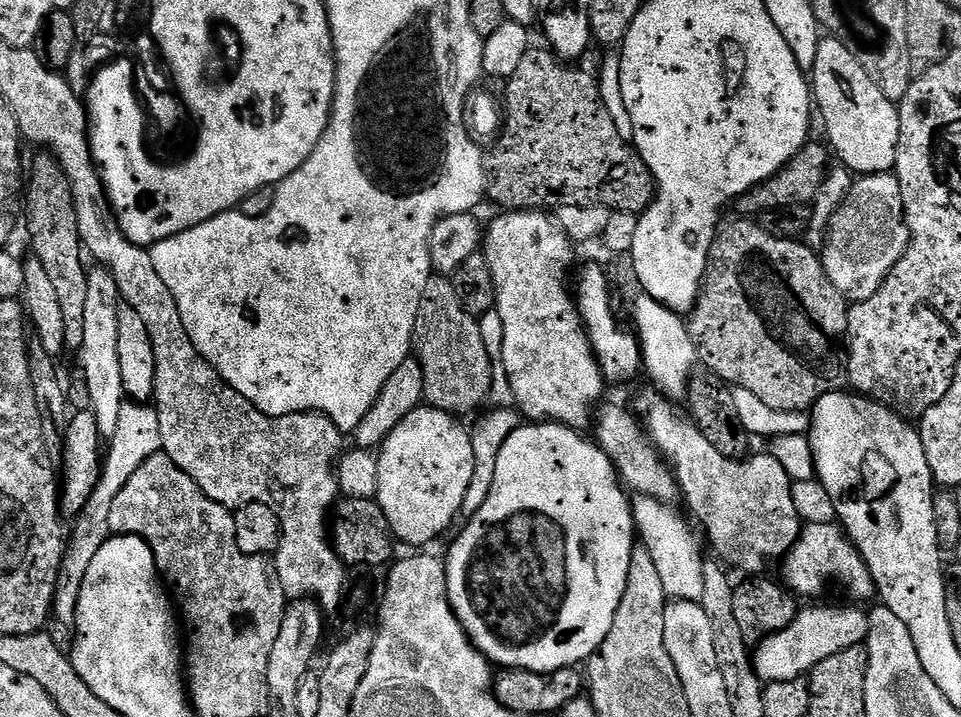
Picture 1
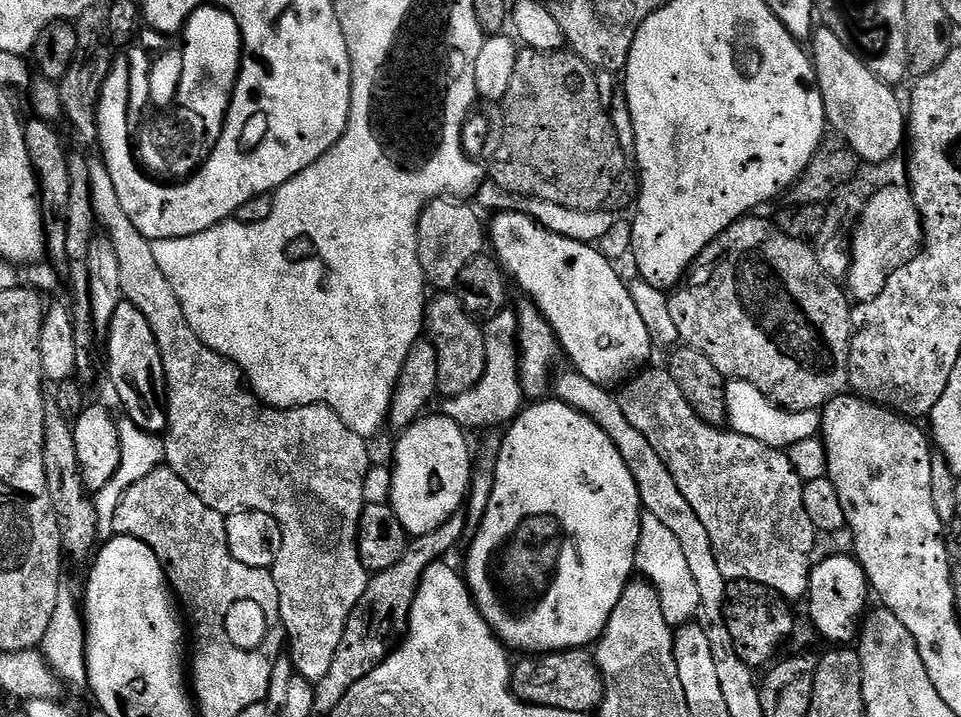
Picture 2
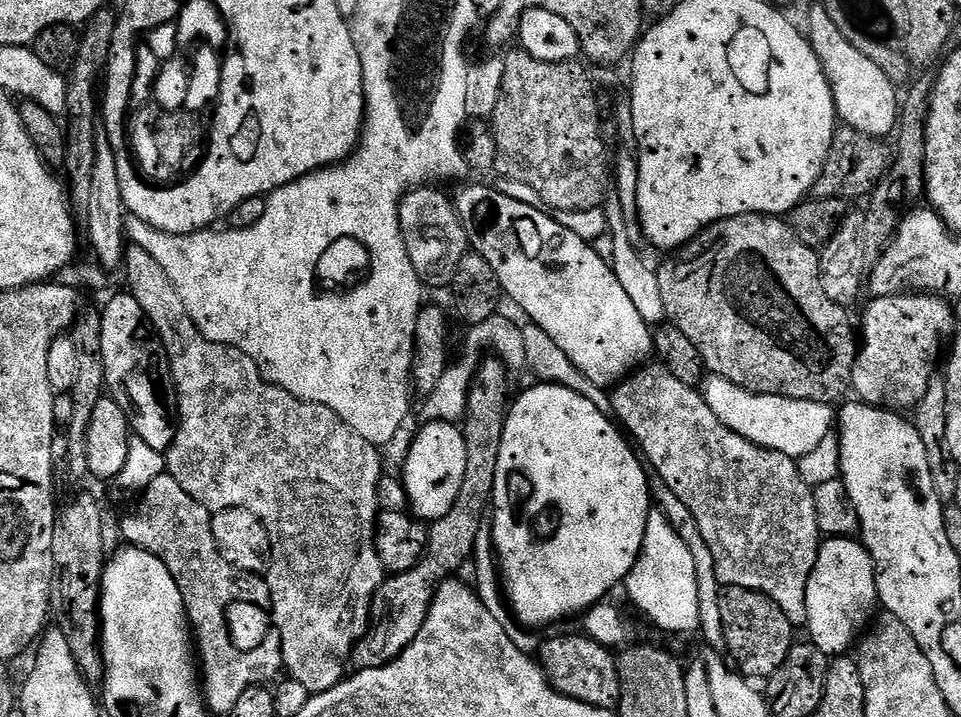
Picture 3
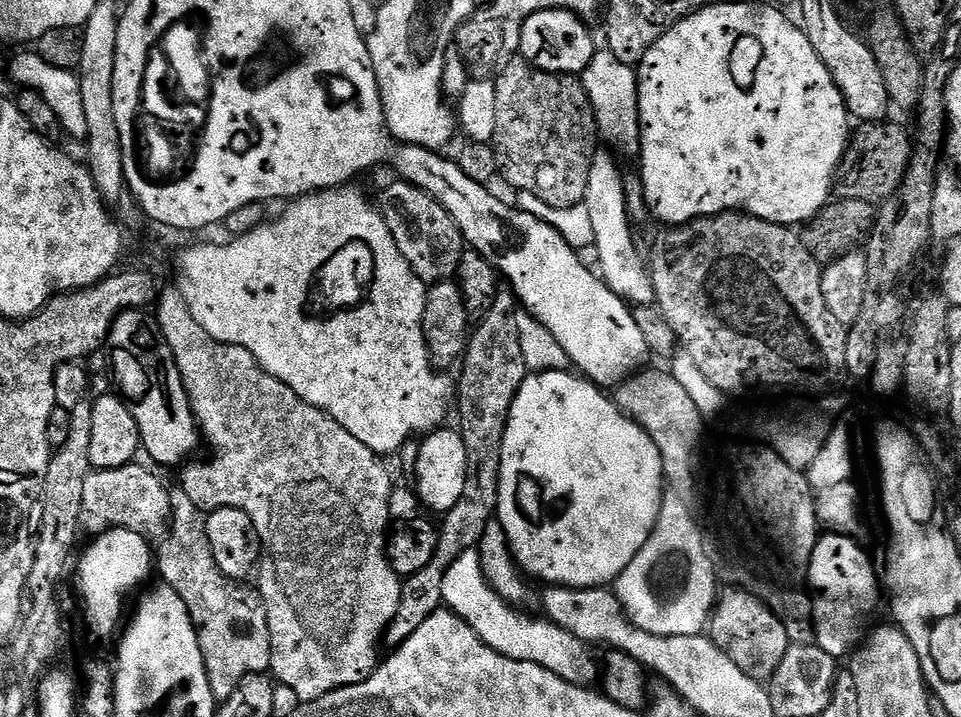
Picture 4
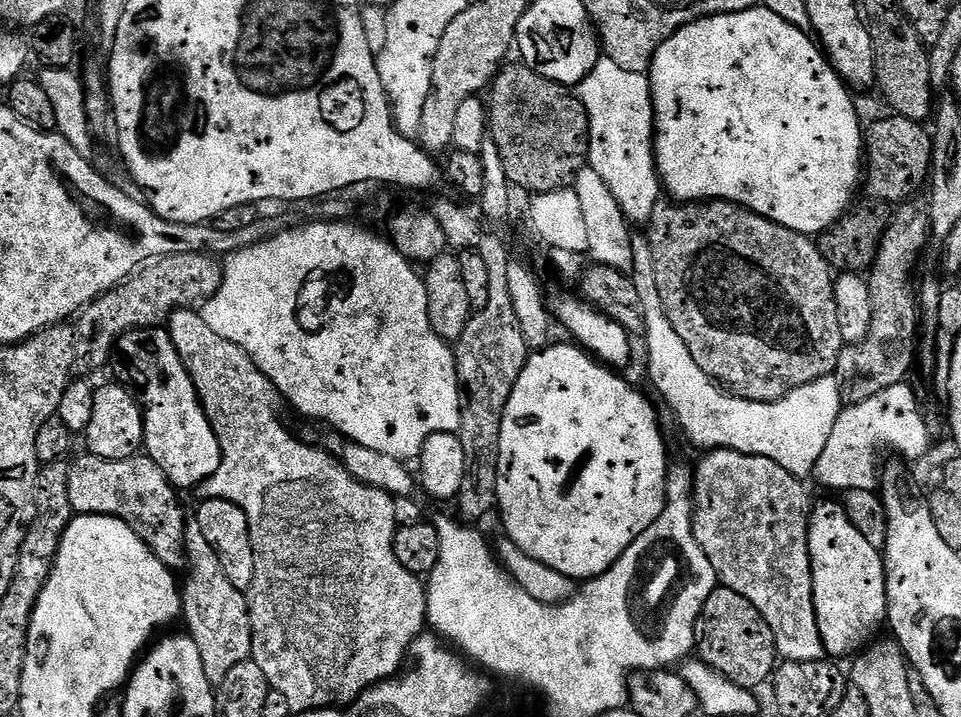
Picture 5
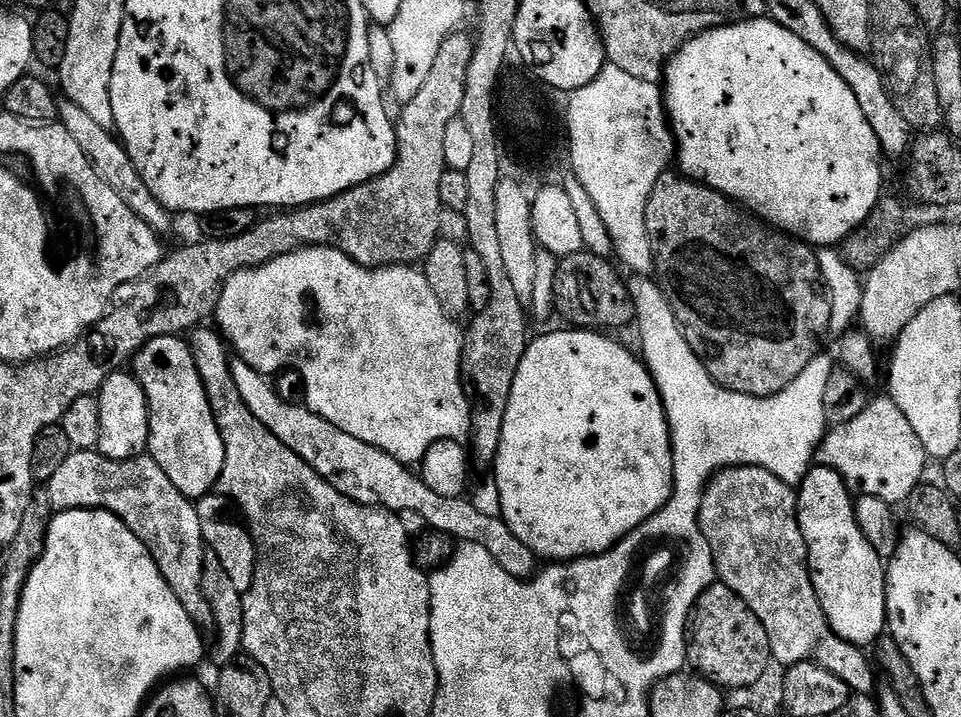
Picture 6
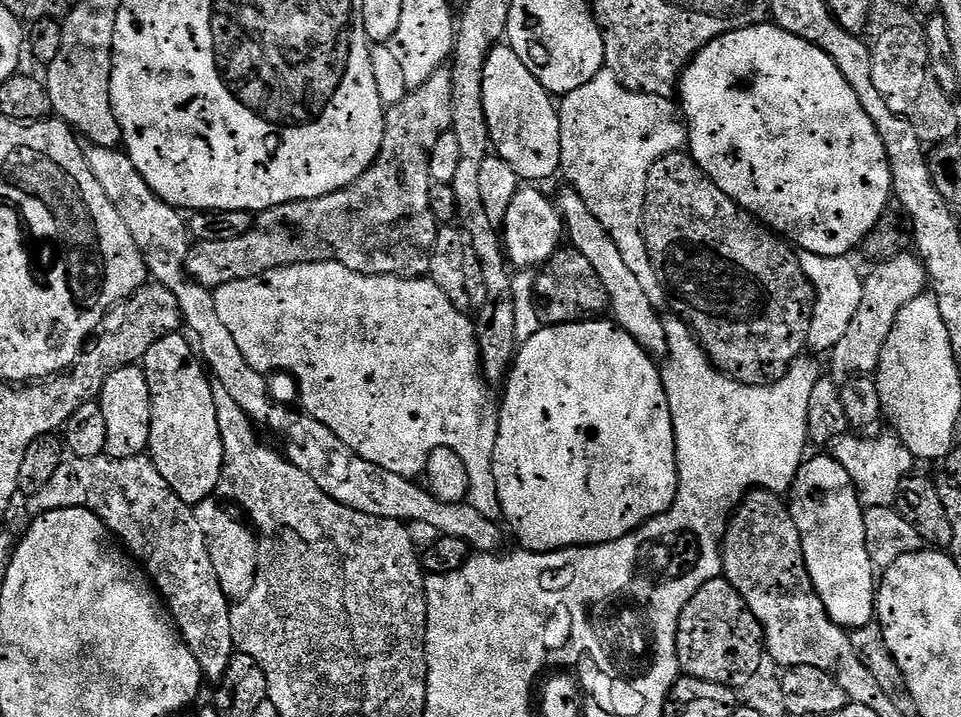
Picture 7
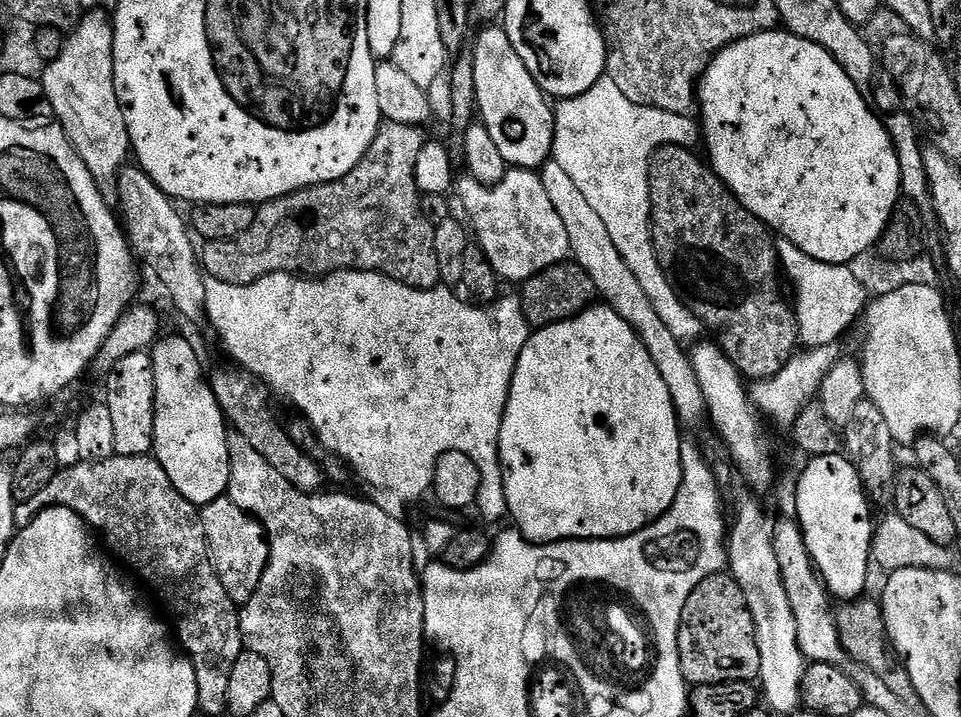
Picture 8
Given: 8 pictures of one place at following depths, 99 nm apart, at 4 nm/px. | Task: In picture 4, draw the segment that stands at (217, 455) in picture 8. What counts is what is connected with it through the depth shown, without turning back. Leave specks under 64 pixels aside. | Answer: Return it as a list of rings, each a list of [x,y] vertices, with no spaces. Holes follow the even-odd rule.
[[[133,310],[118,316],[108,331],[107,352],[108,360],[112,363],[112,376],[120,387],[119,395],[127,401],[130,414],[134,414],[143,455],[148,455],[153,460],[153,465],[183,465],[189,459],[187,456],[196,447],[201,447],[202,437],[188,399],[171,400],[168,397],[170,360],[166,355],[162,337],[149,313]]]

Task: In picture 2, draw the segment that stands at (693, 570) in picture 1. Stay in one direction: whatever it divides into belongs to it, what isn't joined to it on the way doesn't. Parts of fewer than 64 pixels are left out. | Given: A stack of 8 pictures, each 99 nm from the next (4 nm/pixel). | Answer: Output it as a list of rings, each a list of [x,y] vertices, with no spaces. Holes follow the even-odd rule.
[[[649,514],[640,518],[640,541],[636,547],[635,571],[658,590],[658,598],[662,602],[662,614],[666,614],[666,622],[673,626],[683,626],[699,613],[700,599],[698,598],[698,582],[690,575],[690,566],[686,562],[686,554],[682,554],[682,547],[678,539],[658,520]]]

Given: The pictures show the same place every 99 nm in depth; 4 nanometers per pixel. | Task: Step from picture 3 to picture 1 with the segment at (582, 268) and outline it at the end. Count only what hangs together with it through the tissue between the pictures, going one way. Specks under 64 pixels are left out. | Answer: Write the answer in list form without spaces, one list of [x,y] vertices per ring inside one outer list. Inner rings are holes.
[[[588,268],[580,276],[580,292],[578,288],[578,307],[580,316],[584,319],[584,327],[588,330],[588,341],[592,343],[592,351],[596,354],[596,360],[600,363],[600,373],[609,385],[628,384],[636,375],[642,372],[642,357],[640,355],[640,341],[635,331],[626,329],[620,325],[616,312],[612,309],[612,296],[608,293],[608,280],[600,268]]]

